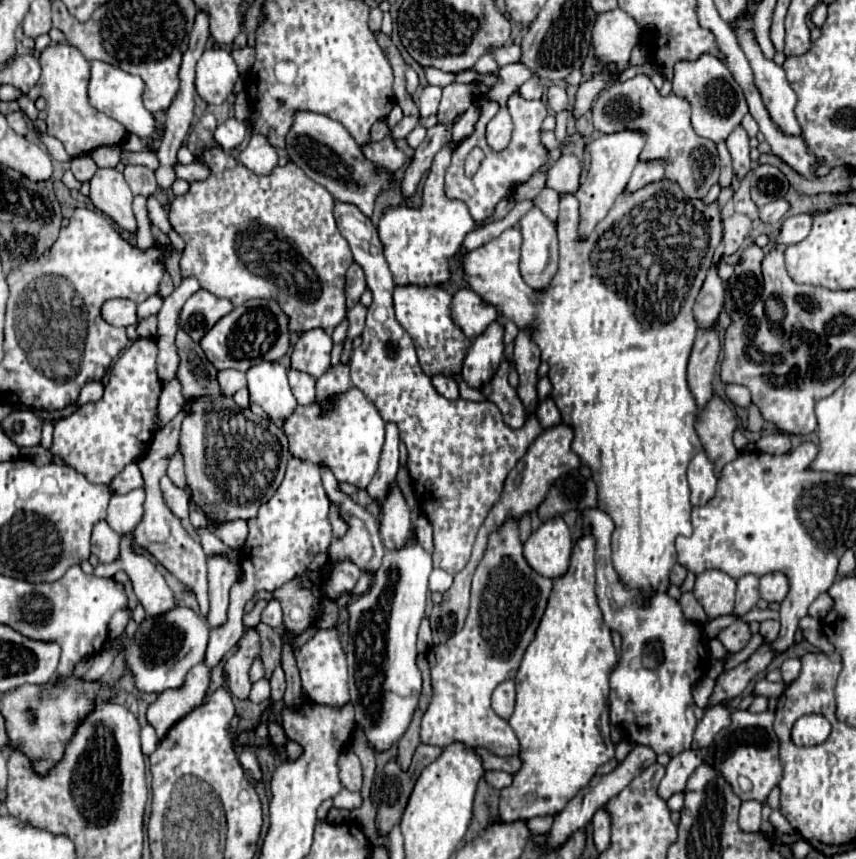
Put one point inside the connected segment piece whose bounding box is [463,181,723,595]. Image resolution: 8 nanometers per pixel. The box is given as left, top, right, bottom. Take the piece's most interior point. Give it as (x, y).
(616, 326)

